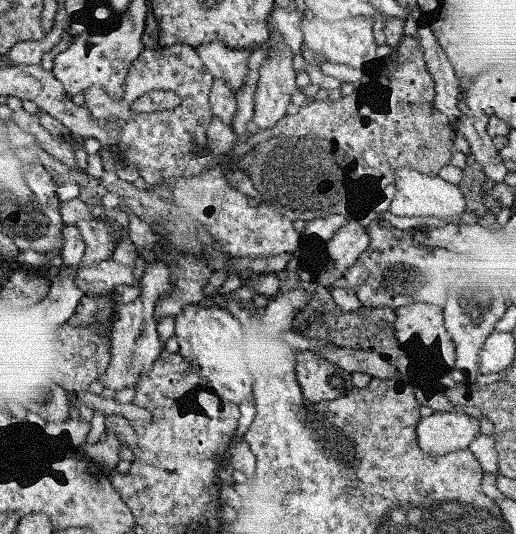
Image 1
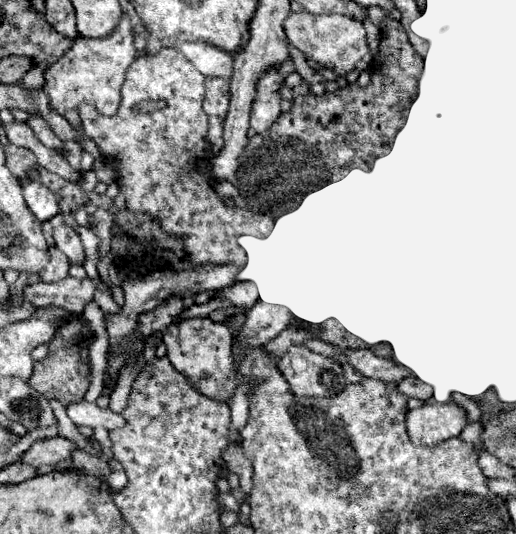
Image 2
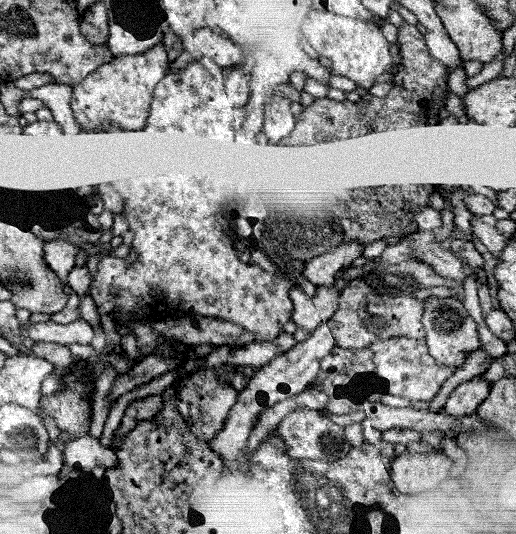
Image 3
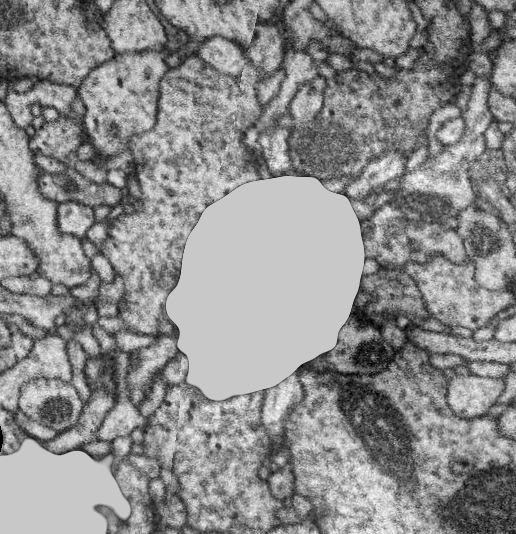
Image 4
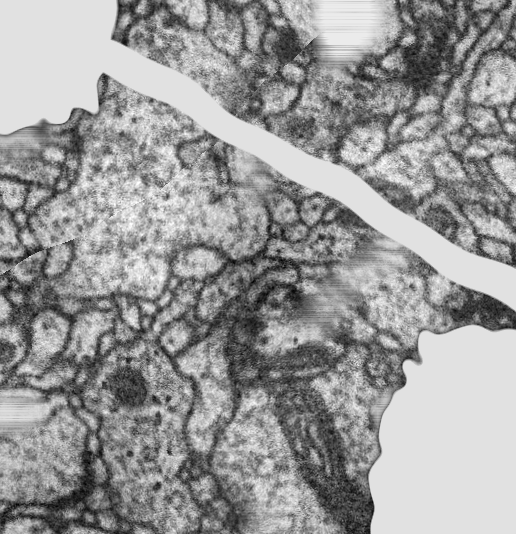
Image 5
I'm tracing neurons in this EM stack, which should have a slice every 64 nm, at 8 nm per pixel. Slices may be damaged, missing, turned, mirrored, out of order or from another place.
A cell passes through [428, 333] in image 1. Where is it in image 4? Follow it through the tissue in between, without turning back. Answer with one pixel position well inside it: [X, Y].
[450, 290]

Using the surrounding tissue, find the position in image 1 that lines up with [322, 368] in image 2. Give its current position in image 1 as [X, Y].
[334, 370]

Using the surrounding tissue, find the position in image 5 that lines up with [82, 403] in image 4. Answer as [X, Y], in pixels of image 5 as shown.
[25, 353]

